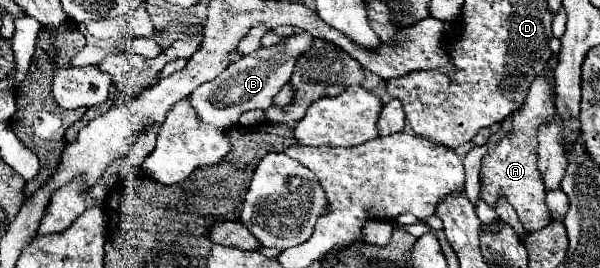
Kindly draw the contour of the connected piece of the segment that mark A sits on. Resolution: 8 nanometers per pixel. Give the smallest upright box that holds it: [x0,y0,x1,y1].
[481,76,556,232]

